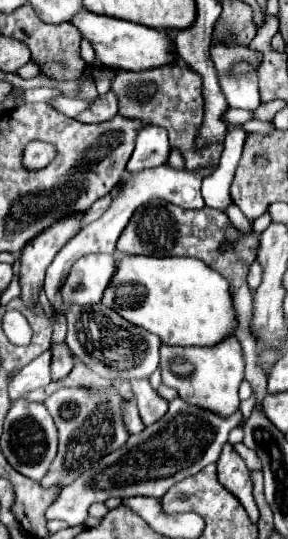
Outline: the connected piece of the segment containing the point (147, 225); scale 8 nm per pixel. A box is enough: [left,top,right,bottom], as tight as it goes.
[117,198,267,402]

